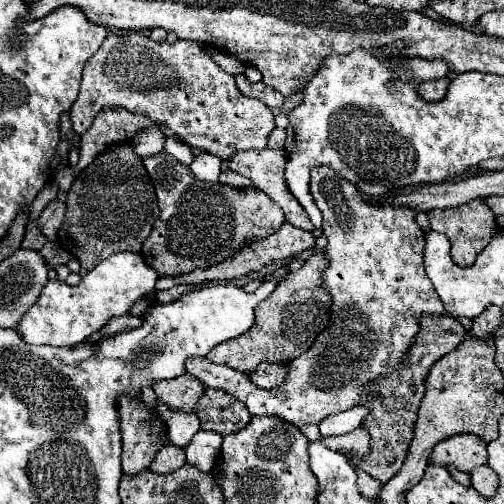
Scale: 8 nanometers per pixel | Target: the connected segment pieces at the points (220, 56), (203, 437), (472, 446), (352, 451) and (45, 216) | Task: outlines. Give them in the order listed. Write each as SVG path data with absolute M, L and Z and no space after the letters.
M216 53L216 55L212 55L212 59L216 59L216 63L222 67L222 69L226 69L228 73L244 73L244 63L240 63L240 61L236 61L236 57L230 57L230 55L226 55L226 53Z
M198 431L190 445L184 449L188 463L196 465L200 471L210 471L222 447L222 435L212 431Z
M462 433L462 435L454 435L448 437L446 441L440 441L440 445L436 445L436 449L432 451L432 465L454 465L460 471L470 473L474 467L484 465L488 459L488 451L486 451L484 439L478 439L476 435L470 433Z
M362 425L346 435L326 437L324 443L328 445L328 449L340 451L340 453L354 457L354 459L364 459L366 455L370 455L370 433Z
M58 199L48 203L46 209L42 211L38 223L40 223L40 229L44 231L48 241L56 241L56 231L62 225L64 215L66 215L66 205L62 201L58 201Z

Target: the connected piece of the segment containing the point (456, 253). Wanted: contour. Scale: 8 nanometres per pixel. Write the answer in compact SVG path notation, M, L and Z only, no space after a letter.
M474 199L466 205L454 207L454 209L434 209L434 211L430 211L430 223L432 223L434 231L444 233L450 239L452 261L456 261L462 267L474 265L480 249L484 249L488 245L488 241L494 237L494 233L498 229L492 209L488 209L488 205L482 199Z

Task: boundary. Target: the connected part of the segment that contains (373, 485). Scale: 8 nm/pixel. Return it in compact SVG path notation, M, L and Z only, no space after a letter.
M356 469L356 473L358 473L358 491L360 491L360 495L364 495L366 499L374 499L376 493L380 491L380 483L374 477L370 477L368 473L364 473L362 469Z

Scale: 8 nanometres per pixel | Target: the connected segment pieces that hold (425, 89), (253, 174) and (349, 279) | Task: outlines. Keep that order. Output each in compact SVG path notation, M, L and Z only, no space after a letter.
M440 79L440 81L426 81L424 85L418 85L418 95L424 101L440 101L446 95L448 89L448 79Z
M248 149L244 153L236 153L236 157L232 157L230 161L230 169L248 177L256 189L260 189L262 193L266 193L276 205L282 207L286 221L292 223L294 227L300 227L304 231L314 231L314 225L308 221L308 215L304 213L302 205L294 199L294 195L288 191L288 187L284 185L284 177L282 177L282 169L284 169L284 161L286 161L286 153L284 151L276 151L276 149Z
M328 167L312 169L310 191L316 205L324 215L322 233L328 239L326 261L328 267L322 273L322 285L332 299L330 305L330 323L316 337L312 347L300 357L288 363L288 377L276 389L264 393L256 387L246 373L240 373L228 365L214 365L202 357L192 357L186 361L186 371L198 377L206 387L224 389L238 401L242 401L252 415L278 415L284 421L302 427L304 423L320 423L324 417L352 409L356 405L366 405L372 401L372 393L378 377L388 377L404 365L404 359L420 331L420 319L428 315L444 315L440 297L436 295L430 279L424 271L424 249L426 237L416 223L416 211L408 205L374 205L364 199L364 195L344 181L338 173Z

